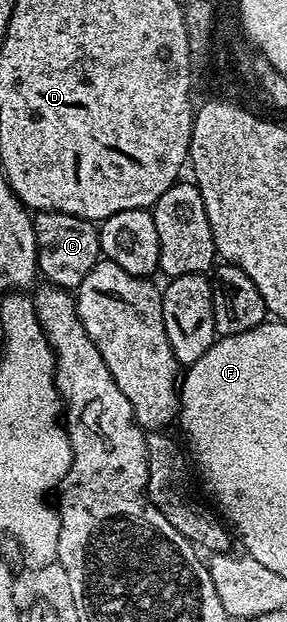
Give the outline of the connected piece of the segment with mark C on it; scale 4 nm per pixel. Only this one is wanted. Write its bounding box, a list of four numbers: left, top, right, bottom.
[33,212,101,291]

